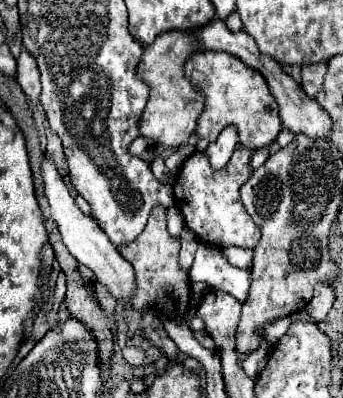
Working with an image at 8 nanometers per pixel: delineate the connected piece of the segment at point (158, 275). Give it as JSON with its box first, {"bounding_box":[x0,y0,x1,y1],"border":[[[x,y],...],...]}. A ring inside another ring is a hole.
{"bounding_box":[118,207,188,319],"border":[[[154,207],[146,229],[138,235],[136,241],[130,245],[124,245],[118,249],[120,255],[134,267],[136,271],[136,283],[138,291],[134,297],[134,309],[144,311],[146,307],[156,311],[162,319],[184,319],[188,311],[188,271],[180,267],[178,253],[180,253],[180,241],[172,237],[166,231],[166,209]],[[176,289],[180,289],[180,295],[176,295]]]}

